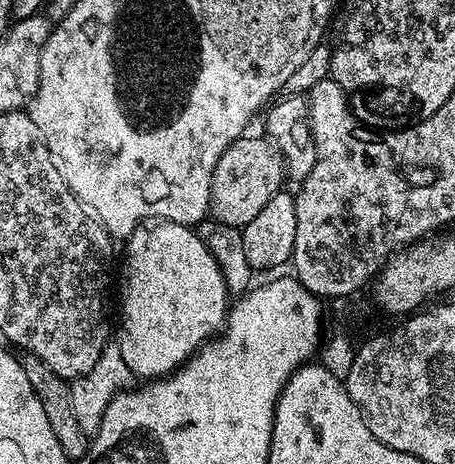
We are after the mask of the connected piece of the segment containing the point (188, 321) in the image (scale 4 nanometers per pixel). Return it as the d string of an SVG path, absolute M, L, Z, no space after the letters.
M153 221L148 225L136 227L129 234L129 238L124 240L123 247L125 247L125 264L121 267L121 328L115 331L115 339L117 335L117 347L115 347L115 351L116 354L120 355L121 362L127 365L130 376L137 378L138 375L138 380L141 381L164 379L166 375L173 374L202 345L209 342L210 339L214 338L224 328L225 317L228 315L231 306L231 296L227 285L223 281L223 273L219 269L215 257L211 257L207 245L201 240L200 234L193 227L185 227L182 223Z

